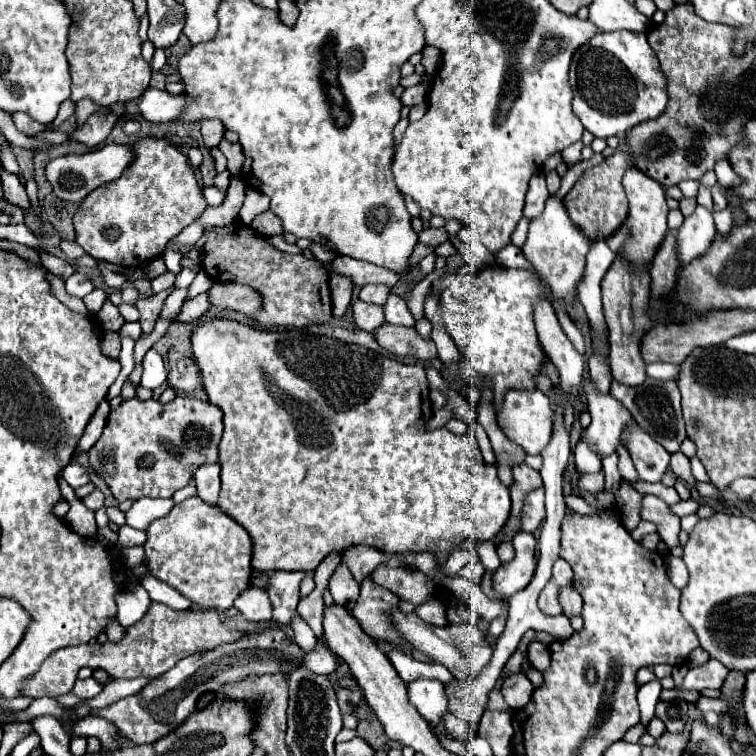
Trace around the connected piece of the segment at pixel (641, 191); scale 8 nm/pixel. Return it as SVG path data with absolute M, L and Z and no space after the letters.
M635 163L629 165L629 171L623 177L623 187L625 187L625 193L629 199L627 225L631 229L631 237L625 241L621 253L637 265L647 265L653 259L653 253L657 251L659 243L663 241L663 237L667 233L667 211L669 211L669 207L665 203L665 189L661 183L657 183L649 175L645 175Z

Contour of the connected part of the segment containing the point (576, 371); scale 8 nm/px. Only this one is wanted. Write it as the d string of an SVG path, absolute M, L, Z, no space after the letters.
M539 303L535 307L535 327L541 337L541 345L545 347L549 359L559 371L561 391L569 395L571 389L581 389L587 367L585 357L567 339L557 321L555 309L549 303Z

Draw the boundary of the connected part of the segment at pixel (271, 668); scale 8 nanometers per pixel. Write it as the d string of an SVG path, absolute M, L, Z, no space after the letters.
M281 629L253 631L253 633L245 633L241 639L233 643L225 643L225 645L219 645L217 649L201 651L201 653L181 659L173 669L153 679L137 695L125 697L101 711L93 711L91 715L107 719L129 741L137 745L153 743L161 739L163 735L167 735L169 731L173 731L173 727L183 723L187 715L195 711L195 703L203 693L207 691L217 693L221 687L235 685L247 677L257 677L257 675L267 675L267 673L289 675L297 667L307 667L311 673L317 673L317 675L331 675L337 671L339 661L337 661L337 655L331 653L327 645L323 645L321 641L317 641L313 651L303 651Z

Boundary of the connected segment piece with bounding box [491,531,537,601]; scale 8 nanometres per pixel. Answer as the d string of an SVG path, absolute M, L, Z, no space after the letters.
M519 531L513 539L515 559L503 563L493 575L493 593L501 601L509 601L515 593L523 591L535 571L535 537L533 533Z

